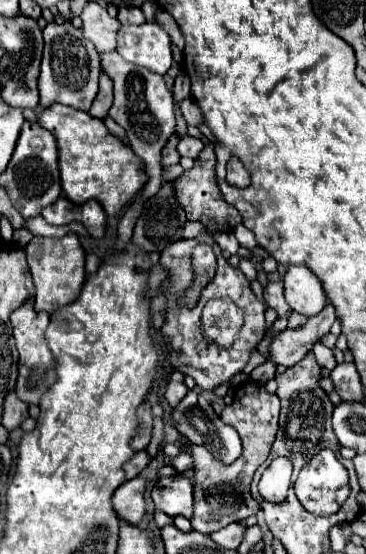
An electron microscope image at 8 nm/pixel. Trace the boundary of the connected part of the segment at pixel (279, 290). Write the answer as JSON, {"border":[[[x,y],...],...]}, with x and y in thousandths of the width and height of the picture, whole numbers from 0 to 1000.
{"border":[[[770,505],[760,509],[732,509],[732,516],[721,520],[721,542],[738,556],[749,556],[760,563],[765,574],[787,574],[792,570],[792,552],[776,542],[776,516]]]}

